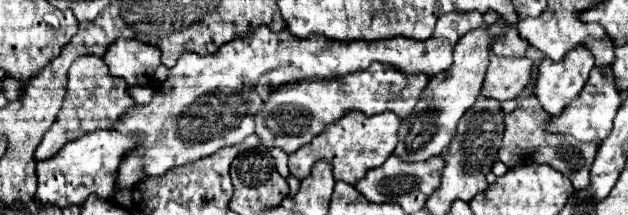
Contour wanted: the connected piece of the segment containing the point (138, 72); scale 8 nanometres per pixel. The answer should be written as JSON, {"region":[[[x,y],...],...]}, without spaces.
{"region":[[[119,38],[107,48],[103,62],[107,62],[113,76],[121,76],[129,86],[145,86],[151,82],[157,66],[161,64],[161,54],[157,46],[135,38]]]}

